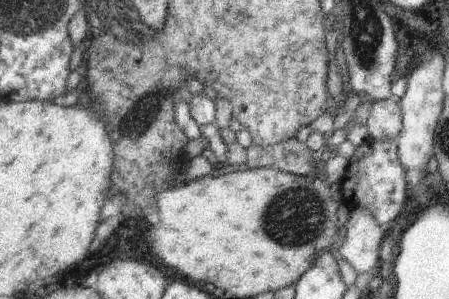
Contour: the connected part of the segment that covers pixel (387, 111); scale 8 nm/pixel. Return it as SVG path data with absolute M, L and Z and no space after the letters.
M394 96L376 101L367 120L369 136L374 141L394 141L402 128L401 108Z

